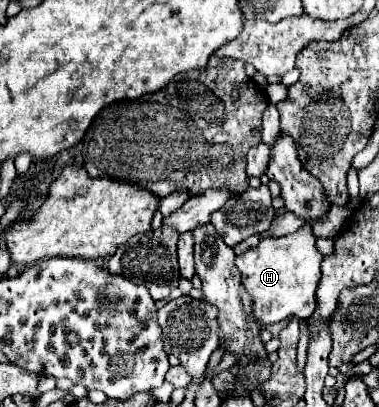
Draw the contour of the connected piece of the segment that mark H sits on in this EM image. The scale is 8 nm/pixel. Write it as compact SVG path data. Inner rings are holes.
M309 225L283 237L263 237L257 249L237 255L235 265L241 271L241 281L253 295L253 313L263 325L283 321L291 315L307 319L315 311L315 289L321 277L323 255L315 247L315 235Z

